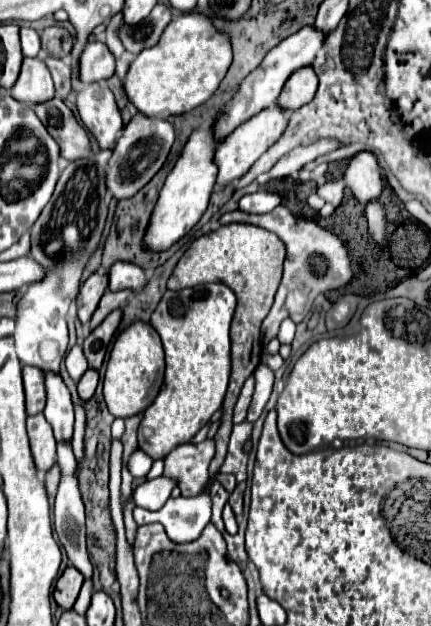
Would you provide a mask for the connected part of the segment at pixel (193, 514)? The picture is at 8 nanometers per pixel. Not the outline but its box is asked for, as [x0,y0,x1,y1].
[133,490,211,542]

